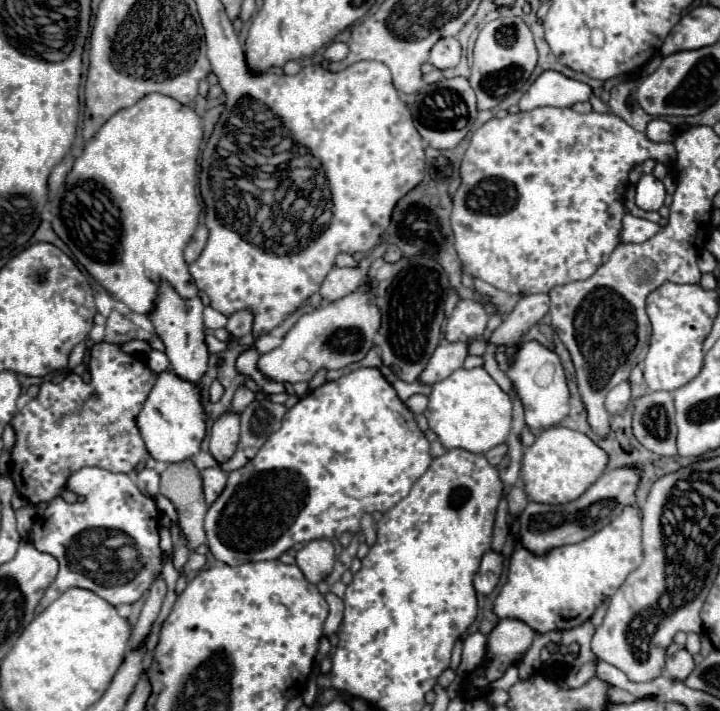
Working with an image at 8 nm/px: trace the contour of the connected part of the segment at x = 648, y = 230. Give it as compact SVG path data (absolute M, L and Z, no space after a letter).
M627 213L621 223L619 239L621 239L621 243L643 243L643 241L651 239L659 229L661 227L657 223L639 219L639 217L633 217L631 213Z

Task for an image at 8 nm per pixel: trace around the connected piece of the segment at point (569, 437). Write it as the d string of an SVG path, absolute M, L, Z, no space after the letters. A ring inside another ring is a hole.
M551 427L545 429L533 445L523 451L521 461L521 483L529 501L561 505L567 501L575 501L581 497L605 471L607 453L599 449L587 435L567 429L567 427Z

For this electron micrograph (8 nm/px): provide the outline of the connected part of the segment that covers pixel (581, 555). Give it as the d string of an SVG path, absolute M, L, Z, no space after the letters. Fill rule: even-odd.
M627 507L617 519L589 539L551 549L543 557L535 557L515 543L509 559L509 579L497 595L493 609L499 619L521 619L539 633L567 627L573 629L585 623L597 605L607 595L613 595L641 561L641 519L635 507Z

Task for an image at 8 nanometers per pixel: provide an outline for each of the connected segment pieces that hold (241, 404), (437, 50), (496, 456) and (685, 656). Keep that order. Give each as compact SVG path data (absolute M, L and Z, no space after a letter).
M241 385L239 389L237 389L237 393L235 393L235 397L233 397L233 411L237 411L237 413L241 413L251 401L255 399L255 393L251 391L251 389L247 389L245 385Z
M445 37L435 43L435 47L429 53L429 63L437 69L455 67L461 59L461 45L455 37Z
M497 445L497 447L489 449L489 451L485 453L485 457L487 457L487 461L489 461L493 467L497 467L497 465L501 463L501 459L503 459L505 453L507 453L507 445Z
M681 649L681 651L677 651L675 655L671 655L667 659L665 675L671 677L671 679L677 679L677 681L685 681L693 669L695 669L693 657L689 655L687 649Z

